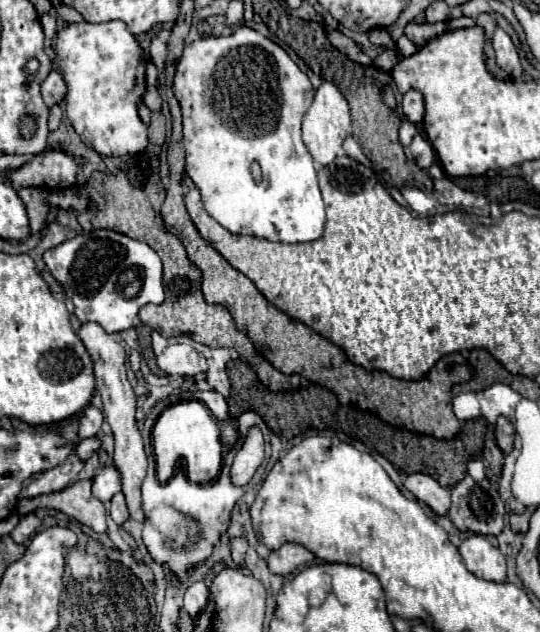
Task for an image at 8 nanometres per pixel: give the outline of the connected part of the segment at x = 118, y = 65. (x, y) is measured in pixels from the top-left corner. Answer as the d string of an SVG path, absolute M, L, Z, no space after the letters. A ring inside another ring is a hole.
M121 21L109 23L73 23L67 25L63 31L57 33L57 59L63 79L67 83L67 97L65 97L65 113L81 137L91 149L99 155L107 157L121 157L125 153L137 153L147 147L147 127L139 119L137 105L145 93L145 63L141 59L141 49L135 37L127 31L127 25Z

